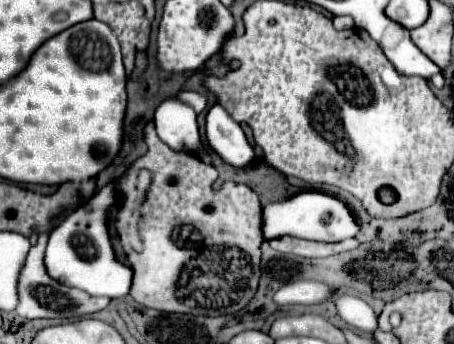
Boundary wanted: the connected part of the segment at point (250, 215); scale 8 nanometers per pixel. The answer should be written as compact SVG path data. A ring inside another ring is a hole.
M152 121L146 123L142 135L144 143L148 145L148 153L138 157L132 167L146 167L152 173L152 185L148 187L140 205L138 221L138 233L144 249L142 253L128 257L134 271L130 297L144 307L178 313L178 307L182 307L178 299L174 299L174 283L178 281L178 271L182 271L182 265L196 257L202 247L238 247L252 257L254 265L260 263L262 207L258 195L242 183L224 181L220 189L214 191L218 171L190 153L176 153L164 145L158 139Z

